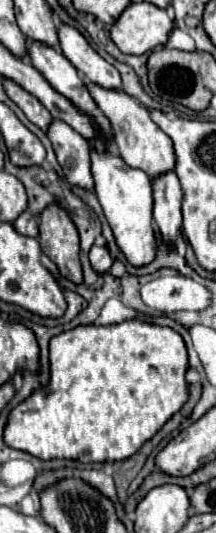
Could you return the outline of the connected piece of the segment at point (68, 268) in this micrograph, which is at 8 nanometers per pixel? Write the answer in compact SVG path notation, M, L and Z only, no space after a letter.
M59 205L47 207L39 217L41 251L57 265L59 273L75 285L81 285L83 271L79 263L79 235L67 211Z

